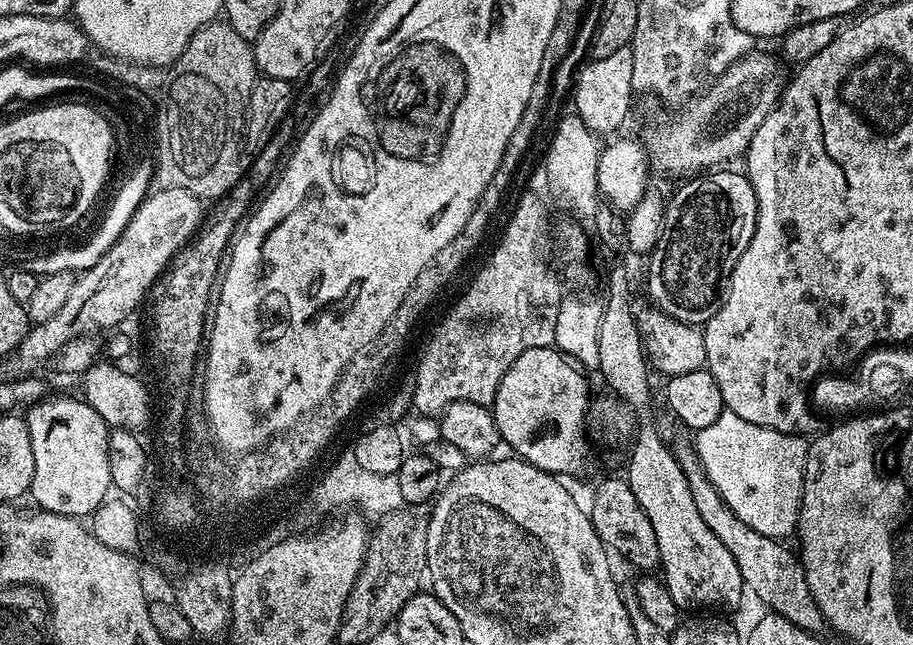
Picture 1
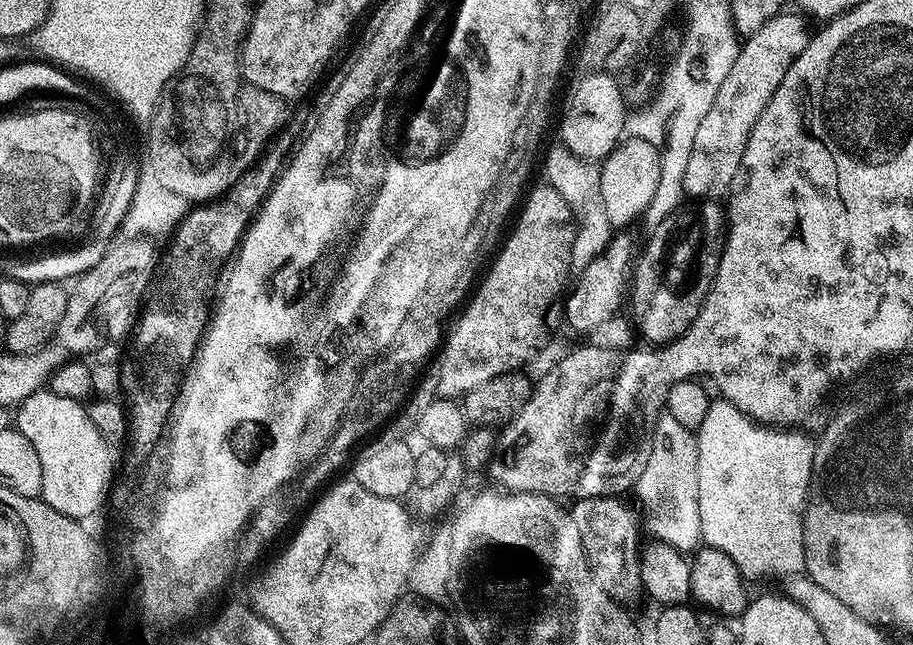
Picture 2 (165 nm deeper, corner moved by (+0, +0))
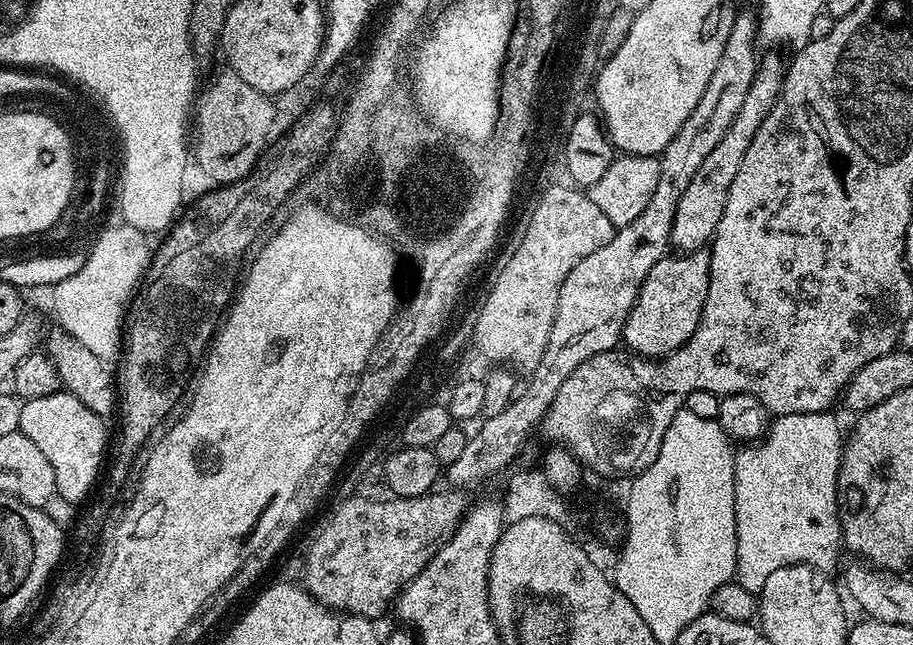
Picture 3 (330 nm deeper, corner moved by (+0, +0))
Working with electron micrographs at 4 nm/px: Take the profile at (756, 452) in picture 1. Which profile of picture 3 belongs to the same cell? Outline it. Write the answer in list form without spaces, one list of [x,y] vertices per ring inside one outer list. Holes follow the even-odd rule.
[[[831,411],[815,412],[814,414],[786,414],[777,416],[769,423],[767,432],[759,442],[749,443],[735,453],[736,465],[734,466],[734,518],[736,519],[736,575],[734,580],[741,584],[746,591],[758,594],[766,583],[766,578],[774,570],[788,567],[791,564],[808,564],[823,574],[832,574],[832,571],[841,563],[842,537],[840,534],[840,504],[836,501],[836,479],[840,469],[840,454],[842,451],[842,432],[840,424],[832,417]]]

